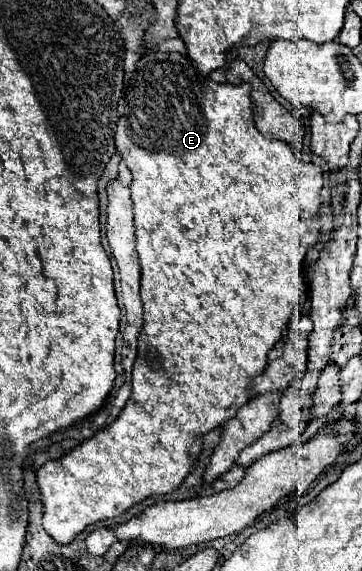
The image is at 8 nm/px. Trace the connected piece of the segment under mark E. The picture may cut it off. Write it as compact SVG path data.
M147 53L139 59L137 63L137 69L131 73L131 79L129 79L129 87L125 91L125 105L123 105L123 115L119 117L119 123L117 123L117 133L115 133L115 147L117 147L117 153L123 157L125 165L129 167L133 179L131 179L131 199L133 199L133 213L135 213L135 249L137 249L137 255L139 255L139 261L141 261L141 299L143 299L143 329L139 333L139 353L137 353L137 359L135 359L135 365L133 365L133 383L131 383L131 397L127 401L127 405L123 407L123 411L119 413L119 417L105 429L97 431L91 439L87 439L85 443L81 443L79 447L71 449L69 453L65 453L61 459L55 459L55 461L47 461L39 471L37 471L37 485L39 485L39 491L43 495L43 527L45 531L53 537L53 541L57 541L57 545L69 545L81 531L85 531L87 525L91 523L97 523L97 521L105 521L105 519L113 519L113 517L119 517L121 513L125 513L127 509L131 509L133 505L141 503L143 499L151 497L151 495L167 495L171 491L175 491L183 481L185 477L191 473L193 465L197 463L199 459L199 453L203 449L203 435L213 431L215 427L221 427L223 423L227 423L229 419L235 417L237 409L241 405L245 405L249 401L249 391L251 391L251 383L253 383L253 377L263 373L265 367L267 367L267 353L281 341L283 337L283 331L285 327L289 325L289 319L291 315L298 314L303 305L308 299L307 290L308 285L305 277L305 262L307 257L307 251L319 243L319 235L321 235L321 225L317 221L317 215L321 211L321 187L323 187L323 171L313 165L313 163L301 163L297 159L297 155L291 151L289 145L285 145L283 141L275 141L275 139L265 139L257 129L255 129L255 123L253 123L253 109L251 109L251 87L249 83L241 83L241 85L229 85L229 83L215 83L211 79L205 79L203 83L197 79L197 67L193 65L193 61L187 57L187 55L181 55L181 53Z

